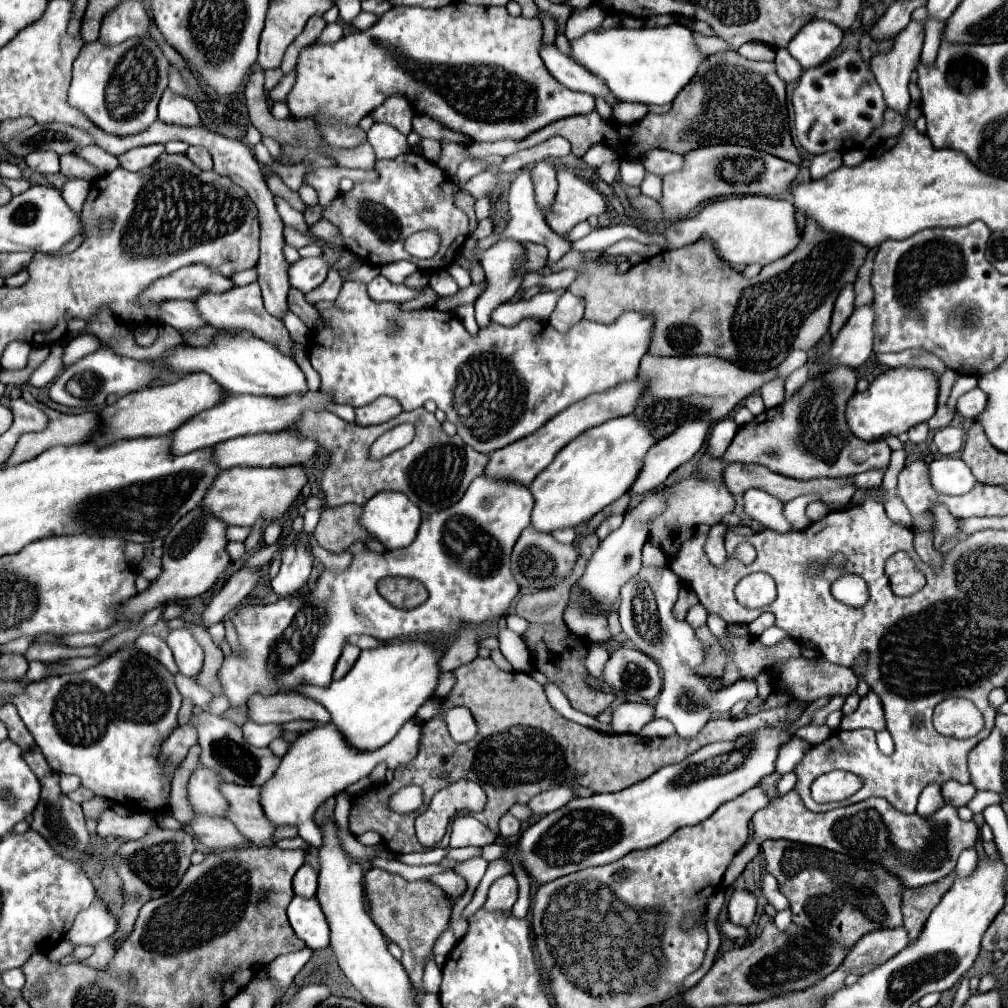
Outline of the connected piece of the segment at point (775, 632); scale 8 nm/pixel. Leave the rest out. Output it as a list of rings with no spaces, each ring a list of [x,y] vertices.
[[[773,626],[768,630],[765,630],[761,634],[761,636],[758,637],[758,640],[760,642],[763,642],[763,645],[765,646],[772,646],[787,636],[788,636],[787,632],[777,628],[776,626]]]

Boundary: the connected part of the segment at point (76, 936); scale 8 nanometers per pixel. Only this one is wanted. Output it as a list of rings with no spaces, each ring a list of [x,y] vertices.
[[[99,902],[79,912],[71,930],[63,936],[73,946],[93,946],[115,932],[115,918]]]

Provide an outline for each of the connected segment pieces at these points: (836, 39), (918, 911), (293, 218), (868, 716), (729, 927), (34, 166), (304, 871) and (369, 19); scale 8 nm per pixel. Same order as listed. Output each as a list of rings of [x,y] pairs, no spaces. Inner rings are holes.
[[[809,20],[789,42],[789,54],[807,70],[823,64],[841,44],[843,30],[829,20]]]
[[[949,874],[947,878],[943,878],[935,884],[907,888],[903,892],[903,918],[905,918],[905,928],[907,928],[911,942],[919,936],[927,916],[939,904],[939,900],[951,888],[953,882],[955,882],[955,874]]]
[[[275,196],[275,206],[277,206],[277,212],[279,212],[279,216],[283,218],[283,222],[287,226],[293,226],[293,228],[297,228],[297,230],[301,230],[301,232],[307,234],[307,224],[303,220],[303,214],[297,212],[297,210],[293,210],[291,204],[285,198]]]
[[[869,692],[867,696],[863,696],[857,710],[841,718],[839,730],[857,730],[857,728],[871,728],[875,732],[885,730],[883,706],[875,692]]]
[[[728,920],[718,923],[720,932],[726,937],[736,940],[736,938],[747,938],[749,932],[747,928],[741,928]]]
[[[35,150],[25,158],[25,162],[33,172],[39,172],[39,174],[43,174],[43,168],[59,168],[57,154],[49,150]]]
[[[303,864],[297,870],[297,874],[293,876],[293,890],[295,890],[295,894],[305,896],[305,898],[315,896],[315,892],[317,892],[317,872],[313,870],[313,866]]]
[[[361,12],[361,14],[357,16],[357,20],[353,20],[353,26],[359,28],[359,30],[367,30],[367,28],[371,28],[377,20],[379,20],[379,18],[377,18],[375,14],[365,14],[365,12]]]

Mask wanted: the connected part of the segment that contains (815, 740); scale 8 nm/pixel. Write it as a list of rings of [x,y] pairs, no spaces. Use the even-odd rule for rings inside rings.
[[[825,724],[820,727],[807,725],[799,728],[795,735],[803,738],[803,740],[807,740],[809,744],[818,744],[829,738],[831,730]]]

